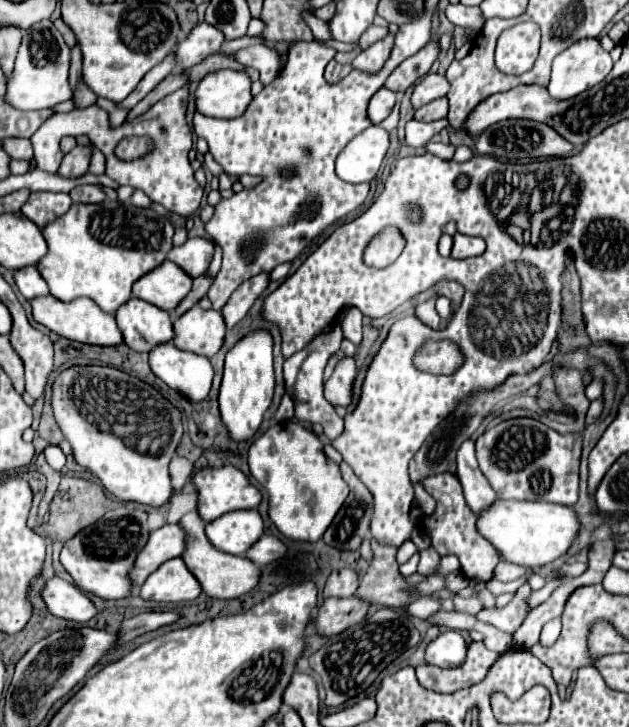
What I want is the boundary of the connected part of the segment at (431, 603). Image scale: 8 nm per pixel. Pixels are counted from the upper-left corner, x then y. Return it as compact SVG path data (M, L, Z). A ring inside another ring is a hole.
M421 598L421 600L413 600L407 608L403 608L403 612L405 614L409 614L409 616L415 616L415 618L427 618L429 614L433 614L433 612L439 612L441 610L441 606L433 600L433 598Z

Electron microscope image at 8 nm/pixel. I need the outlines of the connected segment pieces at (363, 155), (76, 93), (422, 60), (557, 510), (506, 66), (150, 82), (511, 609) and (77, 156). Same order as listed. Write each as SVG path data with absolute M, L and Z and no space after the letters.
M369 126L355 136L337 158L337 176L345 182L371 182L389 150L389 132L381 126Z
M75 44L75 48L71 50L71 70L69 70L69 82L71 82L71 88L73 88L73 100L75 100L77 108L91 106L91 104L95 104L95 100L97 100L95 92L93 92L93 90L85 84L85 80L83 80L83 74L81 74L81 64L83 64L83 54L81 54L79 44Z
M429 42L419 54L407 58L403 64L395 68L395 72L387 78L385 86L403 94L409 86L413 86L419 78L427 74L427 68L437 60L437 56L439 56L439 44Z
M497 500L495 506L489 506L477 518L477 528L481 536L487 538L509 562L525 568L539 568L551 564L573 546L581 532L581 522L571 506L547 502Z
M521 22L505 30L497 40L495 62L501 72L523 74L533 68L541 46L541 30L533 22Z
M175 54L171 58L167 58L167 62L161 62L159 66L155 66L155 70L151 70L151 74L147 74L147 78L143 78L143 82L139 82L139 86L123 100L123 102L117 102L119 108L125 108L125 110L131 110L143 96L147 96L169 72L173 72L175 68Z
M525 582L513 596L513 600L499 608L499 610L483 610L477 614L479 620L493 624L495 628L513 634L525 620L527 610L529 610L529 596L531 596L531 586L529 582Z
M77 146L63 156L57 174L61 178L73 178L73 180L81 178L87 172L89 160L91 160L91 150L87 146Z

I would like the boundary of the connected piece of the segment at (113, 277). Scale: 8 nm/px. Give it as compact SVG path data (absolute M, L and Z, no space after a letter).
M105 200L99 204L73 204L67 214L43 228L43 236L47 240L49 252L41 258L37 270L49 284L51 294L63 302L87 296L103 312L109 314L115 314L133 296L133 284L161 266L173 248L173 224L167 216L159 216L151 208L125 206L113 200Z

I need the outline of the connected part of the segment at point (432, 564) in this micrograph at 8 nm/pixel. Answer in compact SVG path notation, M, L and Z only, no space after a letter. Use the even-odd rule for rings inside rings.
M433 546L421 550L419 556L421 556L421 558L419 558L419 568L417 568L417 572L421 572L421 574L431 574L431 572L437 568L439 558L441 558L441 556L435 552Z

